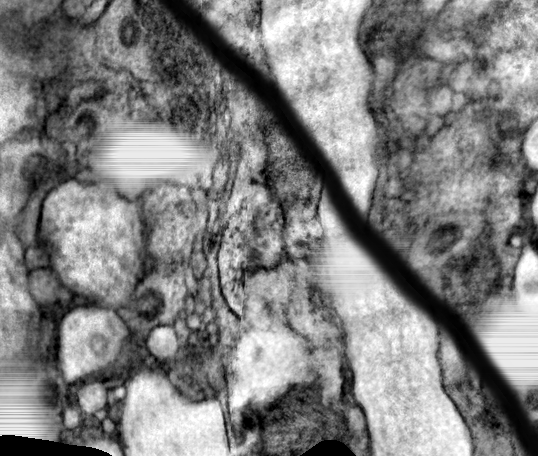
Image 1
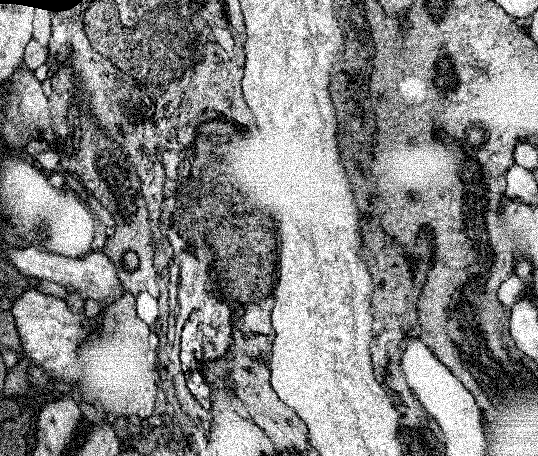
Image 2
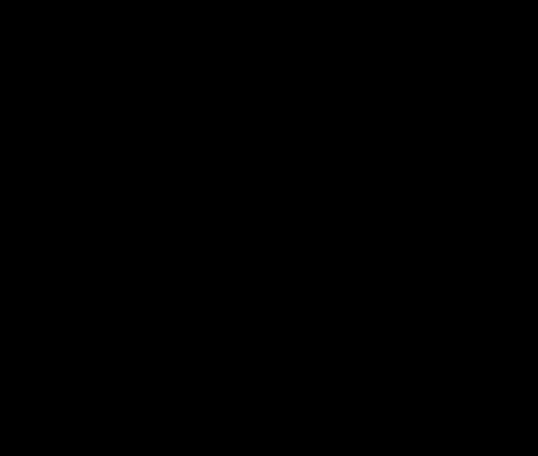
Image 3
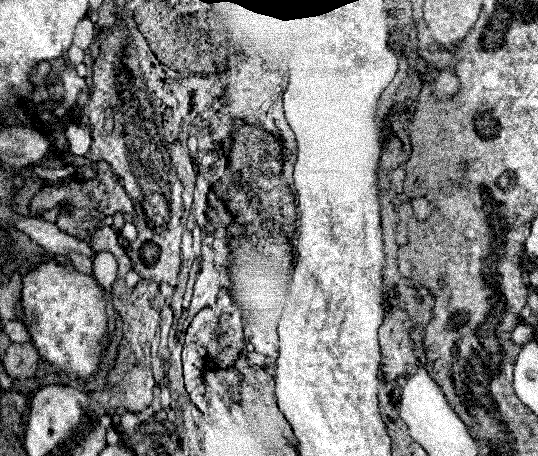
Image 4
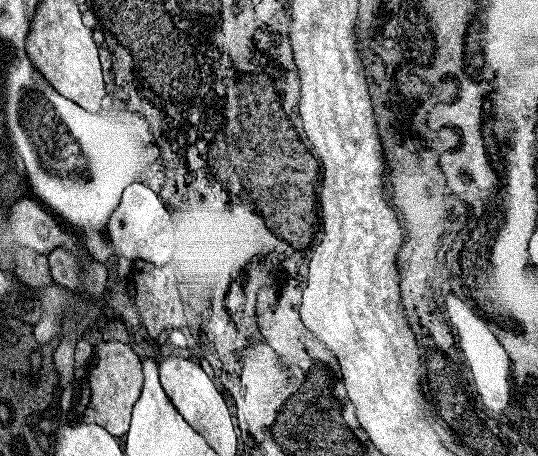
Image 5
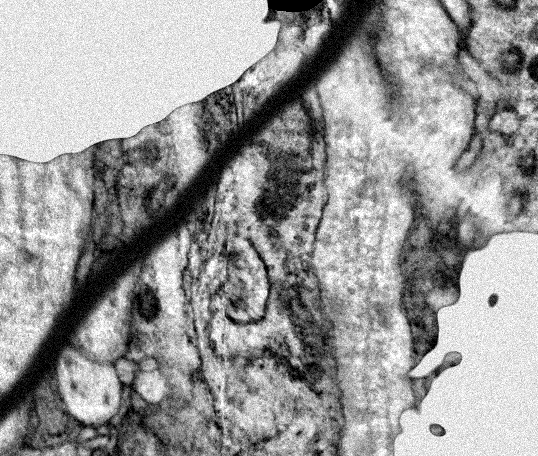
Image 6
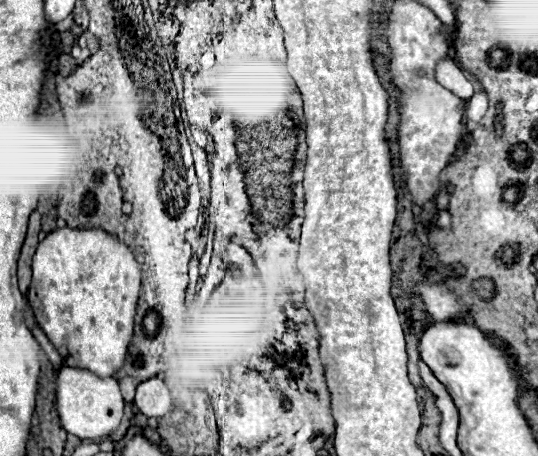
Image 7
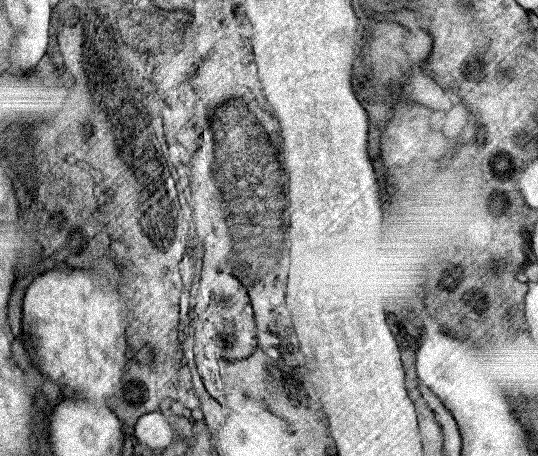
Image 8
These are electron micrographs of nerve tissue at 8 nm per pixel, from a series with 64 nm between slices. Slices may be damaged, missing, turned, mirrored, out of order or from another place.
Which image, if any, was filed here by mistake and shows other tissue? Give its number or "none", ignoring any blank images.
none

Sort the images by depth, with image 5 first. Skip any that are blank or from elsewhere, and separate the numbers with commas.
5, 2, 4, 1, 8, 7, 6

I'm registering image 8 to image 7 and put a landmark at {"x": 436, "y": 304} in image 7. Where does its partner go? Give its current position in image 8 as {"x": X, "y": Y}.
{"x": 429, "y": 319}

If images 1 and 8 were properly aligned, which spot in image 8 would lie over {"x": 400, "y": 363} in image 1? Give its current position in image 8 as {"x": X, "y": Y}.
{"x": 381, "y": 441}

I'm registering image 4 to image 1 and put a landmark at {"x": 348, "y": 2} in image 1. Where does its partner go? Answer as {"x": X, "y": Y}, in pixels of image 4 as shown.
{"x": 368, "y": 81}

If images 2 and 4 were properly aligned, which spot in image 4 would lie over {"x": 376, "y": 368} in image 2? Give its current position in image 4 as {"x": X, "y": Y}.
{"x": 376, "y": 396}

